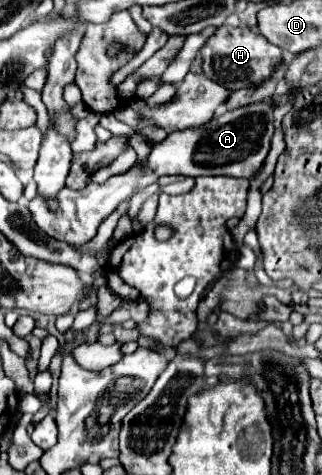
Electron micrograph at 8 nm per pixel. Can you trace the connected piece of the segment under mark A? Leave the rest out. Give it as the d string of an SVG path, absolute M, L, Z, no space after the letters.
M267 97L261 103L247 105L241 109L225 111L215 115L207 125L195 129L181 129L167 135L165 141L153 147L151 155L145 161L137 161L127 173L111 177L107 183L97 185L89 183L81 191L63 189L59 193L59 209L49 211L43 197L35 197L29 203L29 211L33 221L43 229L49 237L59 237L61 241L71 241L71 245L83 245L91 237L95 237L97 227L103 219L107 219L123 201L129 201L135 193L157 183L163 175L183 175L183 177L199 177L199 175L227 175L227 177L243 177L255 179L261 173L263 161L269 153L271 137L273 137L273 99Z

